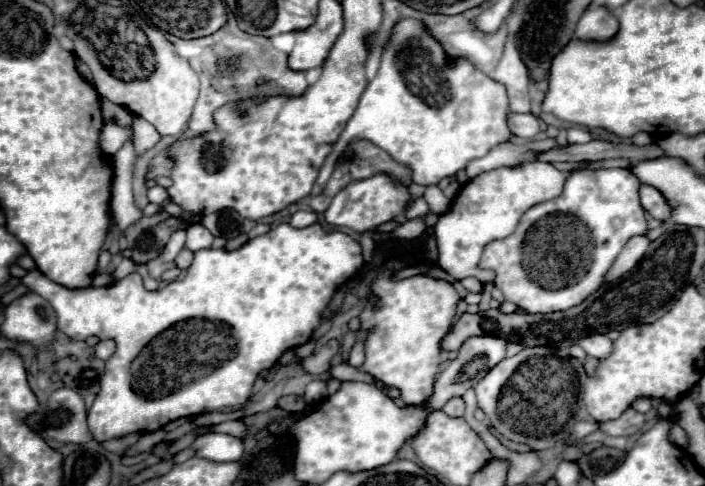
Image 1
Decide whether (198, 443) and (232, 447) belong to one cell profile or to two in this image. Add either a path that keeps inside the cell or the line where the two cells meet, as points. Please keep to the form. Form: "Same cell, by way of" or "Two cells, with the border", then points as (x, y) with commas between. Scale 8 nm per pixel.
Same cell, by way of (217, 446)

